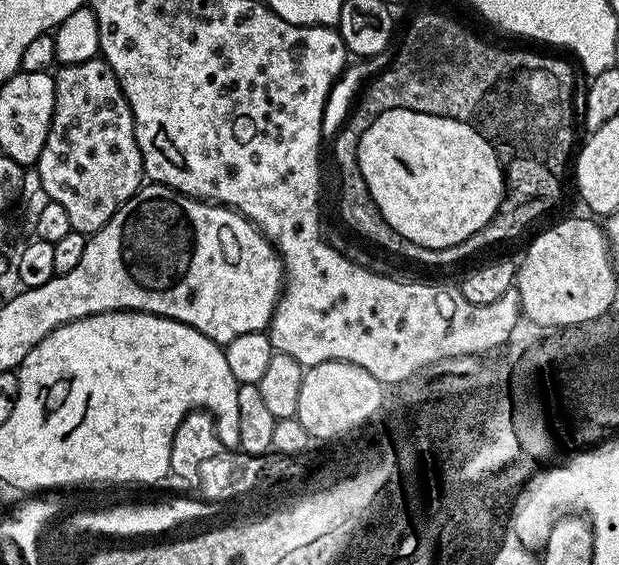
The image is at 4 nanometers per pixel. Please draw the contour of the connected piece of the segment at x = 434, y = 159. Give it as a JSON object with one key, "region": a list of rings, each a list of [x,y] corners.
{"region":[[[413,110],[382,112],[382,116],[378,116],[374,120],[374,124],[370,124],[370,128],[366,128],[366,132],[360,137],[360,143],[356,149],[356,159],[358,160],[358,168],[366,180],[366,188],[370,192],[378,212],[386,220],[386,224],[390,224],[390,228],[394,228],[394,232],[398,232],[398,236],[406,236],[406,240],[410,240],[415,246],[421,246],[422,248],[441,250],[442,248],[462,244],[471,234],[478,232],[487,222],[493,221],[497,217],[500,203],[504,201],[504,179],[506,174],[501,167],[499,158],[496,156],[496,149],[473,126],[465,122],[459,122],[458,119],[451,116],[445,116],[443,113],[423,114]]]}

